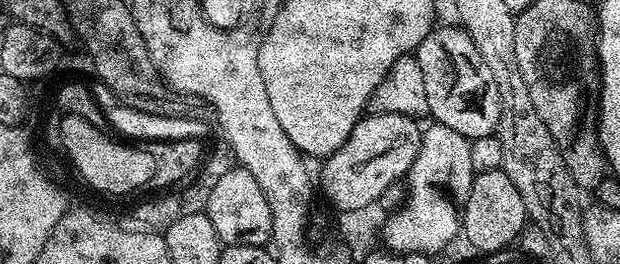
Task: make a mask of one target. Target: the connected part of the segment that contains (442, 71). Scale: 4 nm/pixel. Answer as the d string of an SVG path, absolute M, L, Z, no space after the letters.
M455 23L441 25L425 35L417 50L421 72L425 75L429 114L438 124L453 127L453 131L468 139L487 137L490 133L492 136L499 127L499 96L493 74L462 27Z

